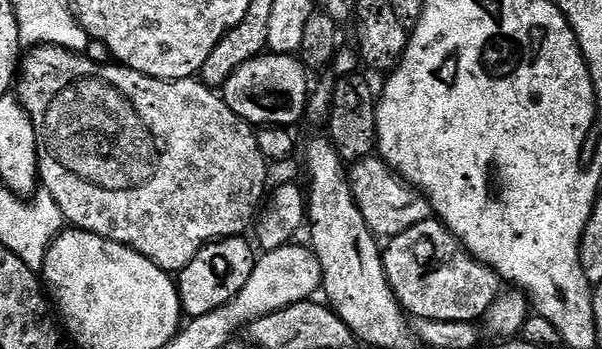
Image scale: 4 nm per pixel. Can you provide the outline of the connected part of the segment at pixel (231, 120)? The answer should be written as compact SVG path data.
M86 55L81 67L77 65L77 73L101 73L117 85L123 85L129 97L133 97L139 105L145 121L151 119L155 131L159 133L159 137L163 137L163 143L151 165L149 181L137 191L129 193L100 191L81 183L65 169L61 169L55 161L37 161L40 184L58 204L64 220L70 226L85 229L89 233L107 238L108 241L139 251L139 255L151 259L159 268L170 271L187 268L201 249L222 237L242 236L246 232L244 229L248 230L254 224L266 200L265 184L269 181L270 166L259 151L254 126L235 115L224 96L210 89L200 79L160 81L116 63L102 63L99 67L93 67L93 60L92 56Z

